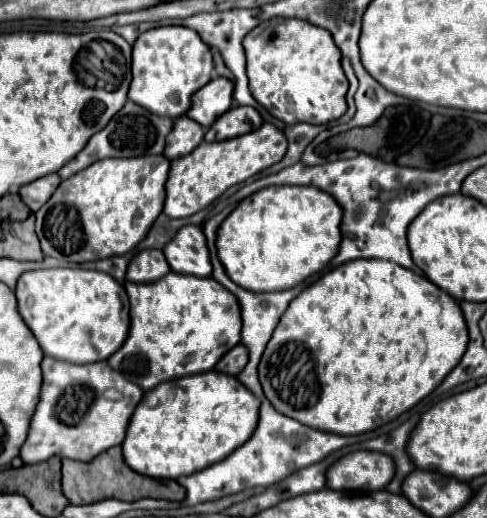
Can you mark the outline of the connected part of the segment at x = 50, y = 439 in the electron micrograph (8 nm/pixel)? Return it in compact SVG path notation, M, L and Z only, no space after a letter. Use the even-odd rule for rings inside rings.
M44 356L40 402L32 414L28 438L22 444L18 458L24 464L38 464L50 456L90 462L100 452L122 444L128 420L142 400L142 394L142 388L124 380L124 376L112 370L104 360L78 366ZM108 388L120 390L122 398L106 400L104 390Z

